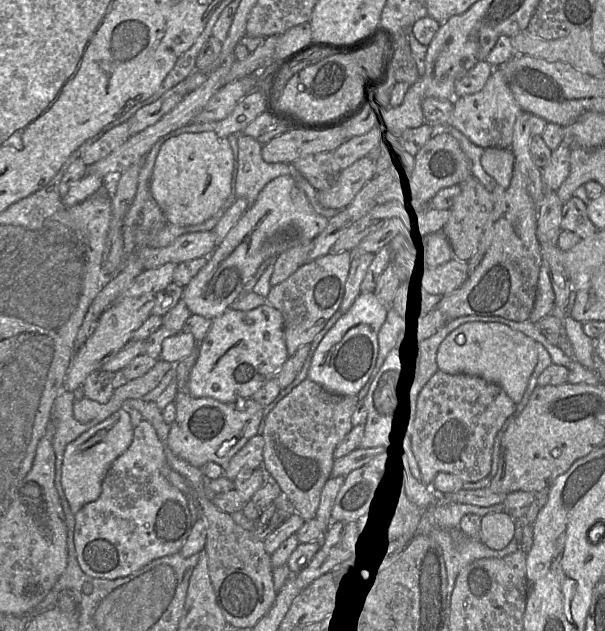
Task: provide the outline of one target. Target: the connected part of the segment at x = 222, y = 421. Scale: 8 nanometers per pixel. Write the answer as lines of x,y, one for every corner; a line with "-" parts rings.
197,342
197,348
187,358
175,364
177,393
174,405
176,416
168,432
168,448
178,458
194,467
202,469
207,463
213,462
226,470
231,458
258,434
264,408
277,398
281,388
270,379
251,398
236,403
192,397
188,392
188,380
191,368
198,356
199,343

